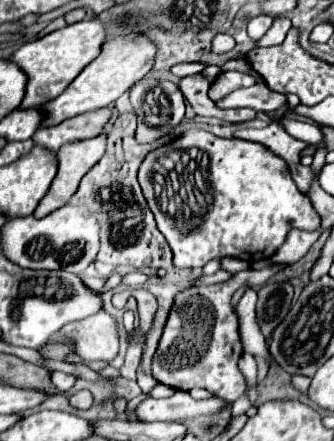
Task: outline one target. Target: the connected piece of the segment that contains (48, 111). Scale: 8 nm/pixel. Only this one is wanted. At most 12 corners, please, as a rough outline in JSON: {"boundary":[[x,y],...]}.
{"boundary":[[142,35],[104,41],[60,97],[42,105],[52,127],[108,107],[152,69]]}

